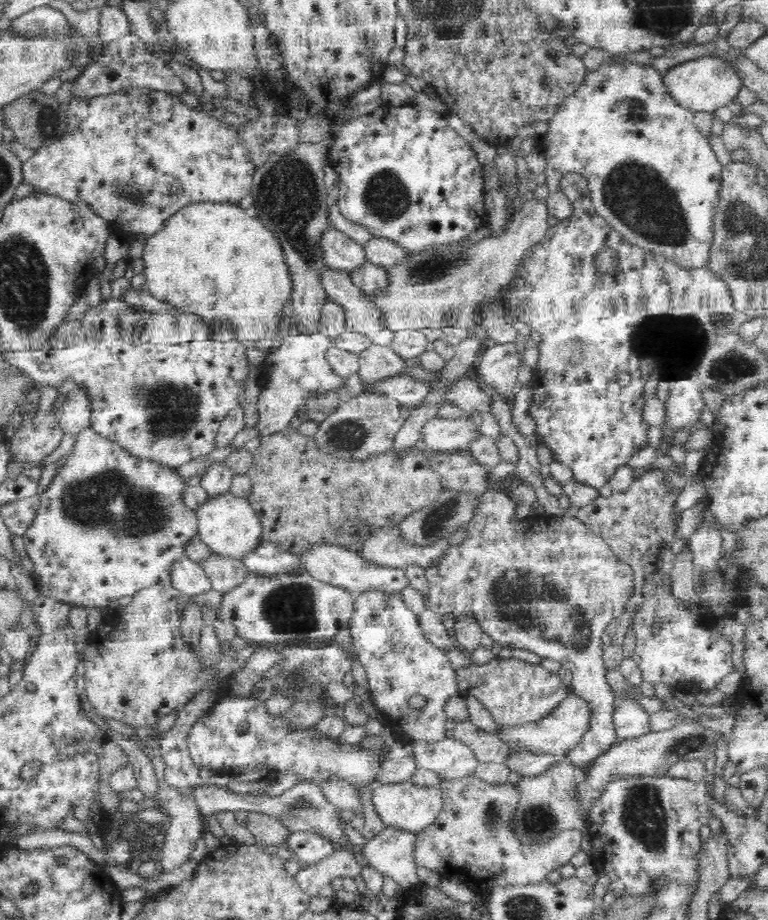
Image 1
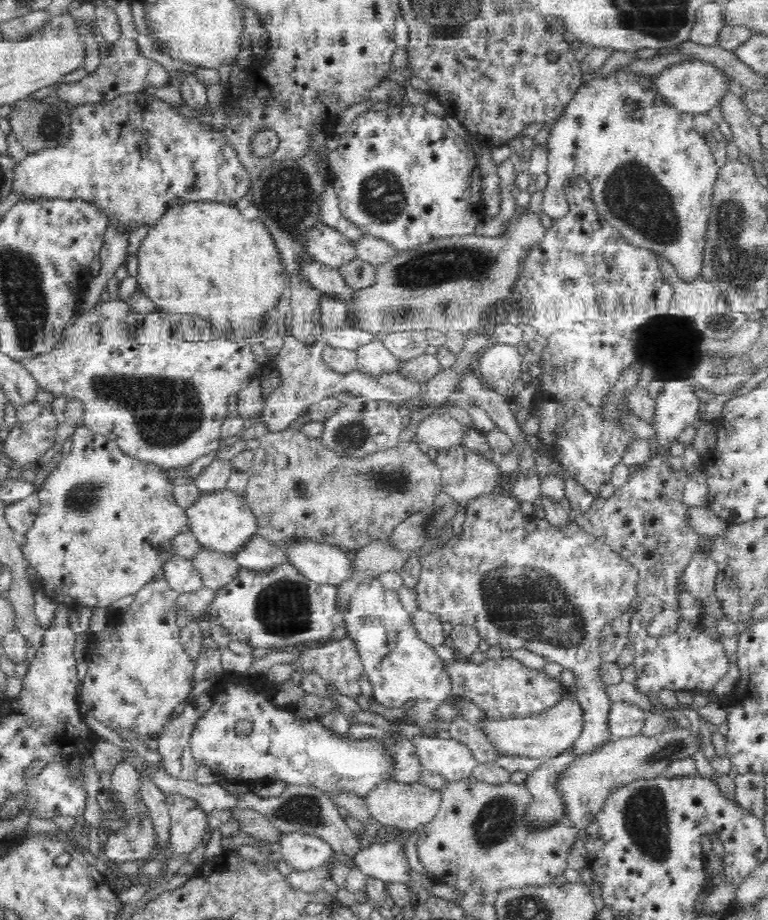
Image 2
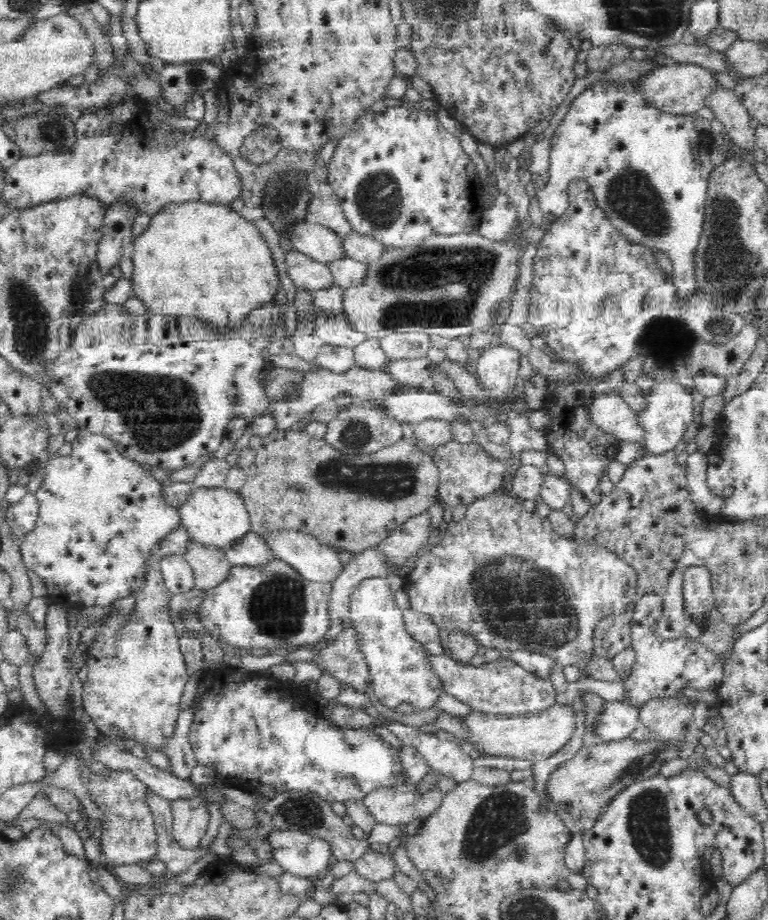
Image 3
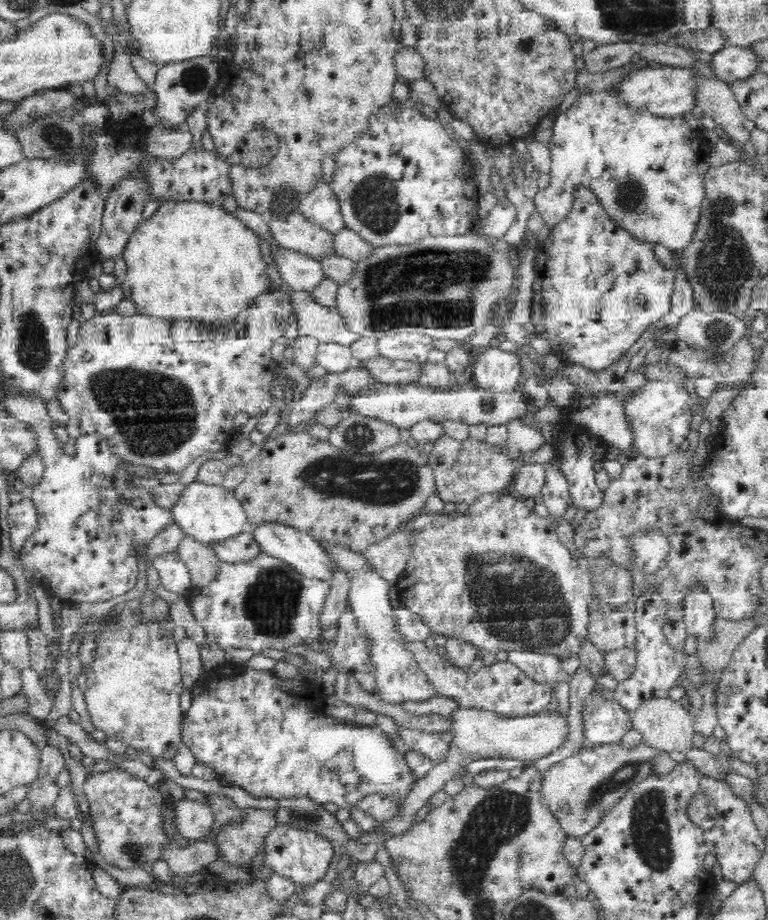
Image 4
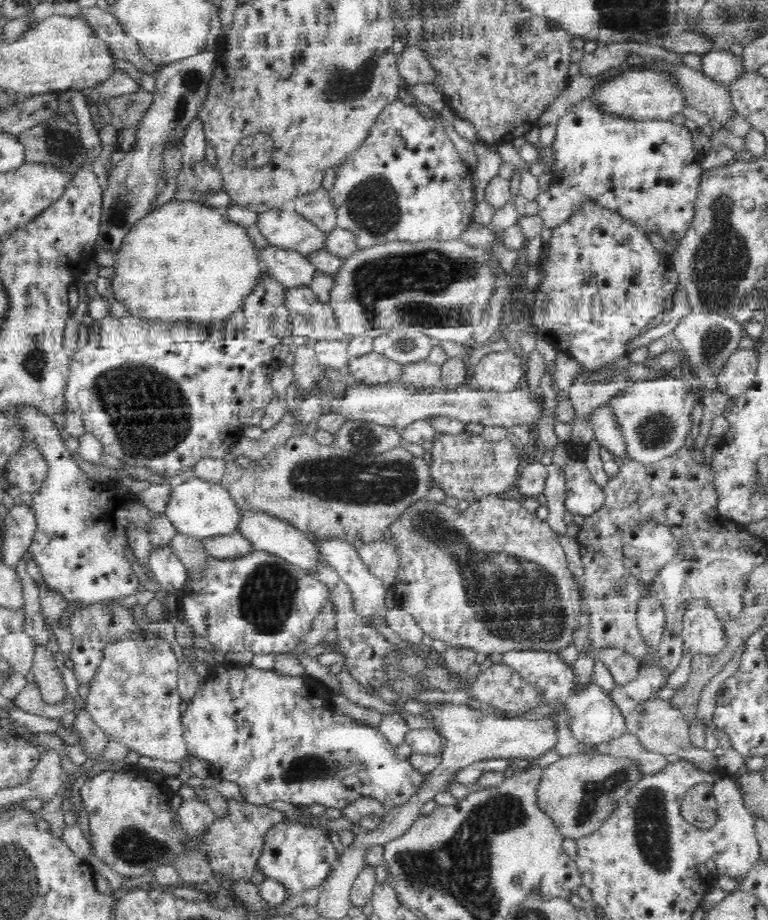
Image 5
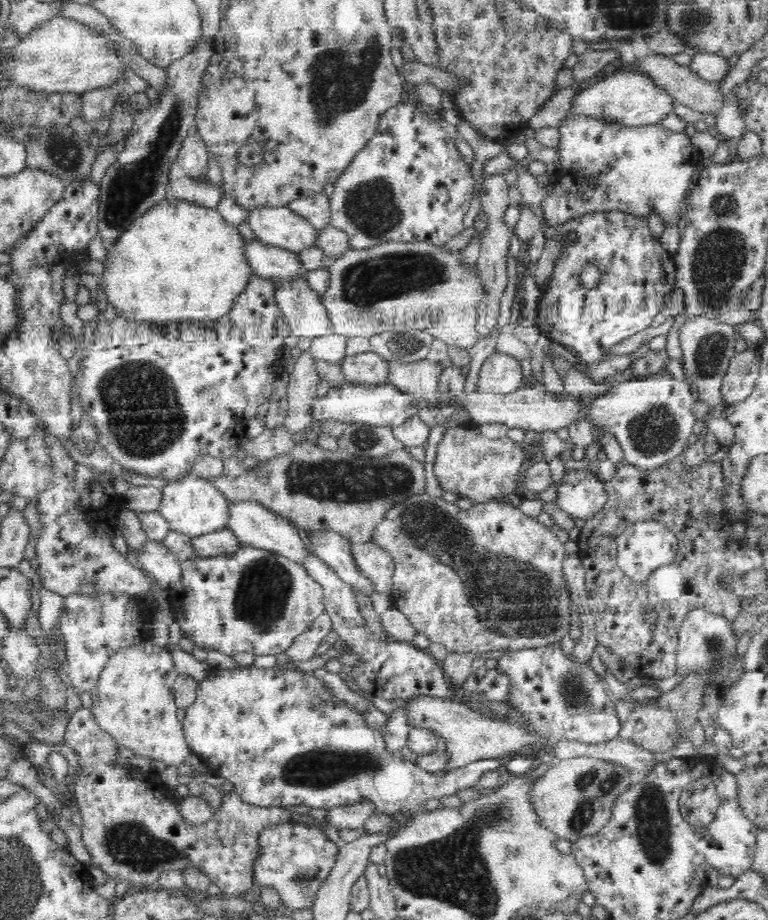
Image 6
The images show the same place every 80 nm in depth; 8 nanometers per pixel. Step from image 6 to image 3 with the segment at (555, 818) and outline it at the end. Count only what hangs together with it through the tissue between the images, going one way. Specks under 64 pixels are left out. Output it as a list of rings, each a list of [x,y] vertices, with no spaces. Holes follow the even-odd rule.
[[[689,735],[672,740],[656,736],[648,740],[638,740],[630,736],[622,740],[594,742],[583,746],[574,758],[552,772],[549,783],[552,805],[549,810],[555,812],[573,833],[590,830],[600,811],[614,795],[620,794],[624,788],[639,780],[660,775],[666,762],[680,756],[688,739]]]

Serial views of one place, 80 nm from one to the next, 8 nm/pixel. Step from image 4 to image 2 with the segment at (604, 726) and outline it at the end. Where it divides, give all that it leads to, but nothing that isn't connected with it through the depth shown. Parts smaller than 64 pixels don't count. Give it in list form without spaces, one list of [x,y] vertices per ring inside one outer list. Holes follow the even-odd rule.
[[[615,701],[608,717],[613,740],[640,735],[648,713],[636,704]]]

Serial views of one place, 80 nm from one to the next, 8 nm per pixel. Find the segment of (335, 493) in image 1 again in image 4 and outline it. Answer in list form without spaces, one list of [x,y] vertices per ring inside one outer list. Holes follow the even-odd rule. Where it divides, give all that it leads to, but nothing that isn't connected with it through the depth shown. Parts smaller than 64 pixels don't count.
[[[288,430],[267,436],[256,458],[246,467],[247,476],[234,492],[247,513],[250,530],[267,523],[280,524],[307,533],[322,544],[342,545],[360,554],[364,554],[372,544],[391,536],[403,523],[420,515],[428,498],[437,492],[429,454],[419,452],[412,442],[392,445],[382,452],[352,454],[336,448],[329,440],[314,438],[309,431]]]

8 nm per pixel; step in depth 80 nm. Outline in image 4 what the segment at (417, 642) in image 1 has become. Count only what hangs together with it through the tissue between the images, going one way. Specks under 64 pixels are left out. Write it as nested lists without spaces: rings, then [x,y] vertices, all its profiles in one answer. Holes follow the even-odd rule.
[[[328,545],[325,548],[337,563],[337,569],[344,570],[353,576],[352,587],[348,594],[349,608],[355,616],[364,639],[368,641],[370,661],[372,661],[376,681],[375,694],[385,703],[401,704],[406,700],[426,702],[436,696],[436,687],[432,685],[430,677],[424,673],[415,654],[409,649],[398,623],[396,623],[395,609],[390,602],[391,586],[382,576],[370,571],[367,558],[364,554],[351,552],[342,545]]]

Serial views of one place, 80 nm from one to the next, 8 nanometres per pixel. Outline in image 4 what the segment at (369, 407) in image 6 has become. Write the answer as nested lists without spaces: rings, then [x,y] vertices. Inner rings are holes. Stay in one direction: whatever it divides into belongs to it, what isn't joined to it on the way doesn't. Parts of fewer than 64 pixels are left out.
[[[464,383],[462,386],[446,391],[425,389],[420,384],[378,384],[374,390],[362,392],[350,400],[349,411],[358,411],[366,416],[378,417],[395,424],[401,429],[409,429],[422,420],[436,422],[462,421],[470,424],[485,424],[487,426],[507,424],[509,420],[526,416],[526,402],[523,391],[515,389],[509,393],[494,393]]]

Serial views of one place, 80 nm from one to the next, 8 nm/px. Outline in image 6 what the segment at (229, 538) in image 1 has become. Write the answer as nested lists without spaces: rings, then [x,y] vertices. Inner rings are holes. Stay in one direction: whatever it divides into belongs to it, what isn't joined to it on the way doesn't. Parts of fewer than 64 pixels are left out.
[[[189,474],[169,481],[163,491],[164,501],[159,513],[170,524],[171,531],[194,538],[229,529],[233,503],[210,481]]]

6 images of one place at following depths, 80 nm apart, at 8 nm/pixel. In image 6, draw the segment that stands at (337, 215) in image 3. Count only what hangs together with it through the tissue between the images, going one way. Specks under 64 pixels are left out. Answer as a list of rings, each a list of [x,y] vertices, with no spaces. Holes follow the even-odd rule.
[[[324,190],[310,196],[296,198],[296,200],[289,202],[288,207],[296,214],[304,217],[304,219],[318,230],[332,225],[330,199],[328,199]]]

